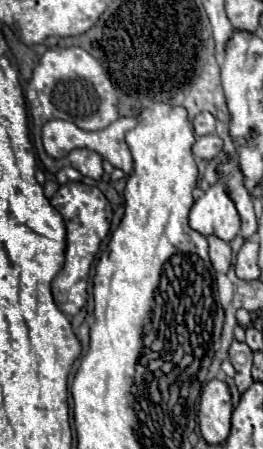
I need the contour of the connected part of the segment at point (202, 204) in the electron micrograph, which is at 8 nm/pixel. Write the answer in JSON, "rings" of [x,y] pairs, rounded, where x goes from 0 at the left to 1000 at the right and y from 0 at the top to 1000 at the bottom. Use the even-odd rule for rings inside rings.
{"rings":[[[814,408],[760,443],[738,448],[715,492],[722,492],[722,506],[738,514],[753,514],[760,523],[776,523],[776,528],[821,523],[844,537],[882,537],[913,519],[913,483],[905,483],[897,461],[882,457],[882,443],[867,439],[867,430],[859,430],[844,408]]]}

